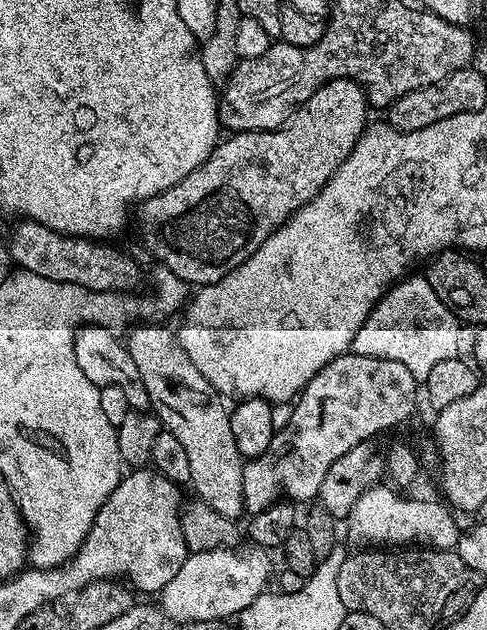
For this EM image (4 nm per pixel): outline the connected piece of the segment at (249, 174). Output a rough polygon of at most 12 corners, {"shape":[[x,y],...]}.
{"shape":[[331,79],[140,200],[156,262],[219,282],[311,201],[371,111]]}

